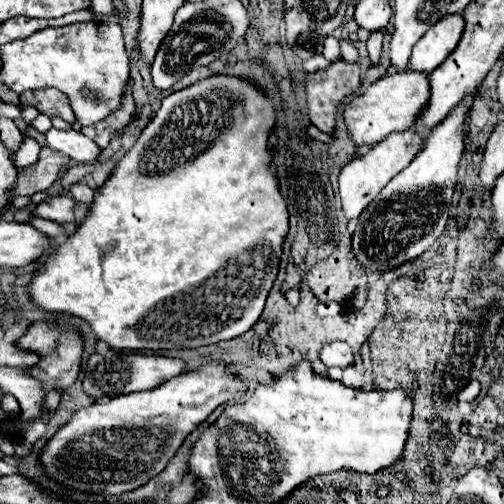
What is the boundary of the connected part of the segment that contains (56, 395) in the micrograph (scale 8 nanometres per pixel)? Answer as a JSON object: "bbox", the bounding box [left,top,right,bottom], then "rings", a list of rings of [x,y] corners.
{"bbox":[46,387,62,415],"rings":[[[50,387],[50,389],[48,389],[48,393],[46,393],[46,407],[48,407],[46,411],[48,411],[48,415],[56,411],[58,403],[60,403],[60,395],[62,395],[60,389],[56,389],[56,387]]]}

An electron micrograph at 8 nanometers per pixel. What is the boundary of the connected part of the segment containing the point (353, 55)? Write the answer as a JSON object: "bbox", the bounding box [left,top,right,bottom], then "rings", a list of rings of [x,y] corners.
{"bbox":[340,39,358,63],"rings":[[[340,39],[340,47],[342,47],[342,59],[344,59],[344,61],[350,61],[350,63],[358,61],[358,49],[356,49],[350,41]]]}

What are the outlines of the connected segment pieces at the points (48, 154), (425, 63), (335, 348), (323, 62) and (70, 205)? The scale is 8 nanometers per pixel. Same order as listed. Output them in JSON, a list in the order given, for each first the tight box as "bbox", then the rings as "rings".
[{"bbox":[12,147,70,195],"rings":[[[44,147],[34,165],[20,169],[18,183],[12,195],[34,195],[36,191],[46,191],[58,179],[58,173],[66,165],[70,165],[68,157]]]},{"bbox":[410,13,464,71],"rings":[[[460,13],[440,19],[424,37],[414,45],[410,57],[410,69],[434,71],[458,45],[464,31],[464,17]]]},{"bbox":[320,341,354,367],"rings":[[[336,341],[336,343],[330,343],[326,347],[322,347],[320,351],[320,361],[326,365],[326,367],[348,367],[354,363],[354,353],[352,349],[348,347],[348,343],[342,343],[342,341]]]},{"bbox":[304,55,330,73],"rings":[[[314,55],[314,57],[310,57],[308,61],[304,61],[304,69],[306,69],[308,73],[320,71],[320,69],[324,69],[324,67],[328,67],[328,65],[330,65],[330,61],[328,61],[324,55]]]},{"bbox":[34,195,74,223],"rings":[[[56,195],[40,205],[36,205],[34,215],[52,219],[58,223],[74,223],[74,199],[70,195]]]}]

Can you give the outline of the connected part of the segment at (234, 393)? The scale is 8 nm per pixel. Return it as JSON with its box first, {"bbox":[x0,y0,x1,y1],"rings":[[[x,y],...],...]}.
{"bbox":[42,361,248,495],"rings":[[[212,361],[196,371],[176,375],[172,377],[172,381],[166,381],[156,389],[132,393],[128,397],[116,397],[108,403],[94,403],[86,409],[76,411],[72,421],[50,439],[42,453],[42,465],[54,481],[62,483],[68,489],[96,495],[120,495],[132,491],[156,477],[180,449],[184,439],[202,421],[206,421],[206,417],[218,405],[240,399],[246,393],[246,389],[248,385],[242,379],[238,379],[238,375],[232,373],[224,361]]]}

